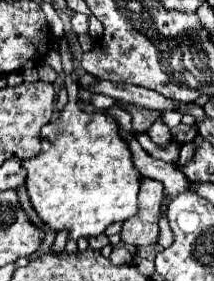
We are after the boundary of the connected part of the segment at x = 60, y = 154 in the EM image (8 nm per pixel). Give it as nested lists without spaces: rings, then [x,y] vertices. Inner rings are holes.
[[[62,37],[59,47],[54,49],[61,56],[69,103],[55,121],[47,123],[41,129],[41,143],[43,143],[41,151],[35,157],[25,159],[21,165],[27,171],[27,195],[39,219],[53,231],[67,231],[69,237],[77,241],[81,237],[95,237],[103,233],[111,223],[125,221],[137,213],[137,193],[139,193],[141,175],[133,165],[127,143],[117,133],[117,121],[103,113],[93,113],[93,115],[83,113],[77,107],[79,87],[70,77],[74,70],[74,55],[69,40]]]

